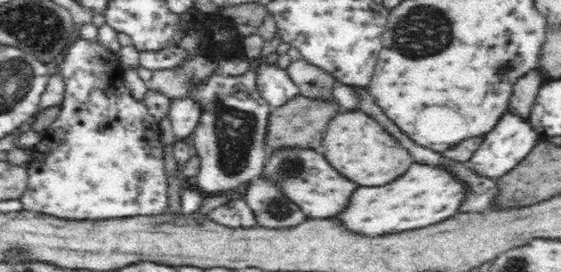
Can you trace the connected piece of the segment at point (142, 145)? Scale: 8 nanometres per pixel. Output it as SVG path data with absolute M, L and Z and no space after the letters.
M80 37L69 46L69 51L67 51L67 55L65 55L60 67L59 74L63 78L66 91L57 118L41 133L41 142L35 146L26 167L28 170L28 184L19 199L23 210L53 215L53 217L59 217L59 219L75 219L75 221L85 221L85 219L117 219L117 217L119 219L126 219L133 216L158 216L159 214L165 214L165 211L167 211L167 197L169 197L167 195L169 181L167 181L167 173L163 169L163 159L159 159L161 151L163 151L163 145L161 145L159 137L155 137L151 131L145 129L147 123L143 119L151 117L151 113L147 113L144 102L141 101L139 103L138 99L134 99L127 86L125 86L125 81L122 78L124 70L121 68L117 54L105 49L98 40L91 42Z

